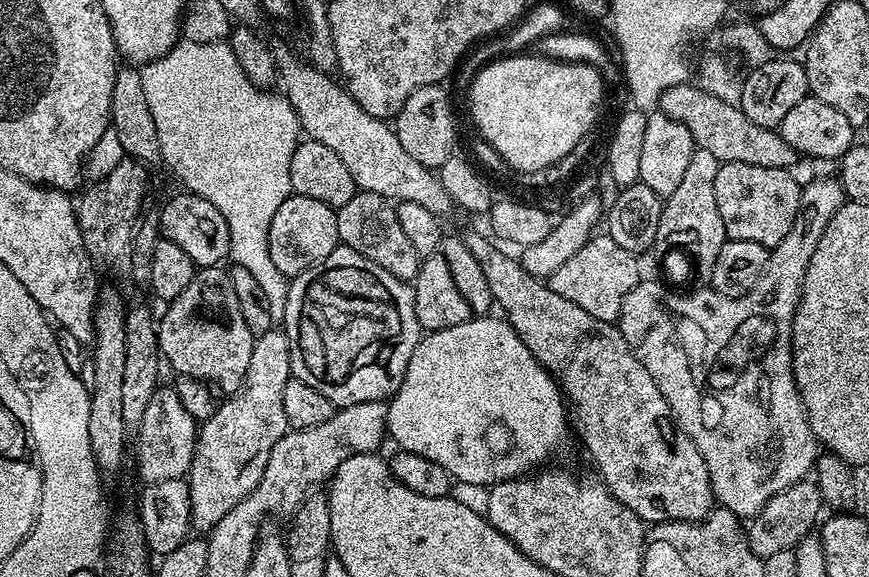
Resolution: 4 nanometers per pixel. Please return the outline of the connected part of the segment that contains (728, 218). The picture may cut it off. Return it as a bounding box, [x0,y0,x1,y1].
[714,161,802,250]

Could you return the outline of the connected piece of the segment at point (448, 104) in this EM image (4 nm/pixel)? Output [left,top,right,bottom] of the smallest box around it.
[394,83,460,170]

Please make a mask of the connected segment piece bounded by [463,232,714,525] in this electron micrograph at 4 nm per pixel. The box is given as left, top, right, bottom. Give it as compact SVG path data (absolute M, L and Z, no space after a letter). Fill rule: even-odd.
M472 232L469 236L463 237L464 245L470 250L470 254L474 254L474 258L478 262L478 266L482 266L482 274L488 283L488 289L492 292L492 299L497 305L504 304L503 315L506 317L513 330L522 338L522 342L530 351L535 354L537 360L552 373L553 377L558 378L558 383L566 397L567 403L570 405L571 415L574 417L574 426L580 430L581 436L584 438L584 444L588 447L588 452L592 455L592 460L596 463L599 479L603 481L609 492L622 501L630 510L634 510L634 514L638 514L641 520L649 525L665 524L668 520L703 520L714 507L714 493L712 491L712 483L708 477L708 467L702 458L700 451L694 446L692 437L680 427L677 419L672 414L672 408L666 402L666 398L662 394L662 390L658 390L656 379L650 374L650 370L646 370L646 366L642 366L642 362L637 358L635 351L626 342L624 335L620 333L619 327L613 322L602 322L598 318L594 318L594 314L586 314L586 310L582 310L582 306L574 306L574 302L570 302L570 298L562 298L562 294L554 294L554 290L550 290L547 283L543 279L530 275L524 269L524 265L519 259L507 256L499 243L491 244L486 237L480 232Z

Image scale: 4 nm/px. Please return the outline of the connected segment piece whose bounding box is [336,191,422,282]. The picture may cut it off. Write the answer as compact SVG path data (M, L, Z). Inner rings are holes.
M357 191L356 196L350 198L350 202L338 209L336 217L343 247L352 248L358 254L370 258L370 262L382 266L382 270L394 274L399 280L415 281L420 272L422 257L414 242L406 238L406 230L402 230L402 222L398 220L396 204L387 196Z

